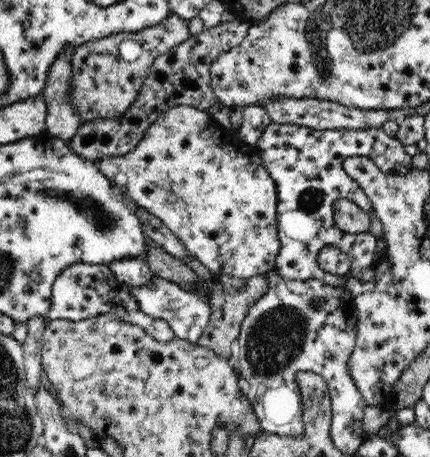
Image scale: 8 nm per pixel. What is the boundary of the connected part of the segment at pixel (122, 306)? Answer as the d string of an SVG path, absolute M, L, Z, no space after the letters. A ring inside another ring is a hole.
M78 262L63 270L52 286L51 306L47 319L51 320L88 320L100 314L114 315L118 320L140 327L148 336L166 344L176 337L170 325L154 319L142 312L138 300L132 295L132 287L119 281L106 264L86 264Z

